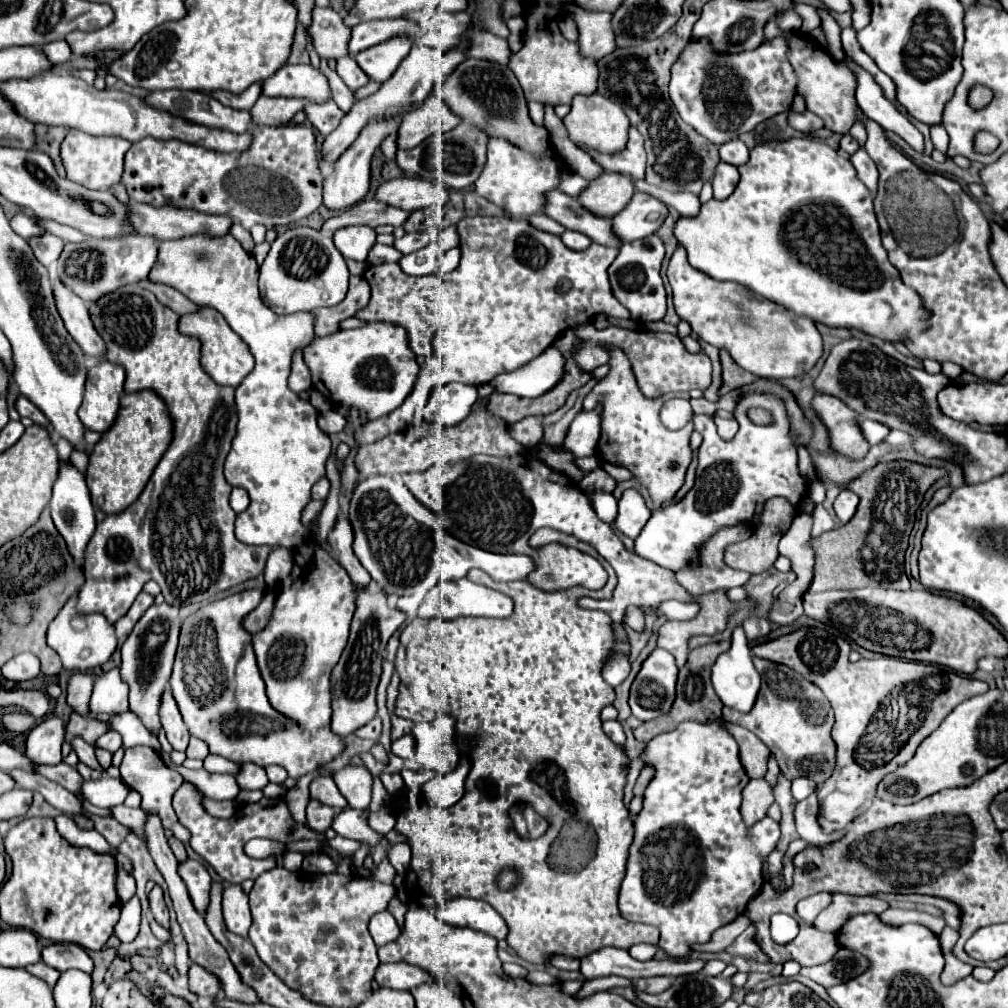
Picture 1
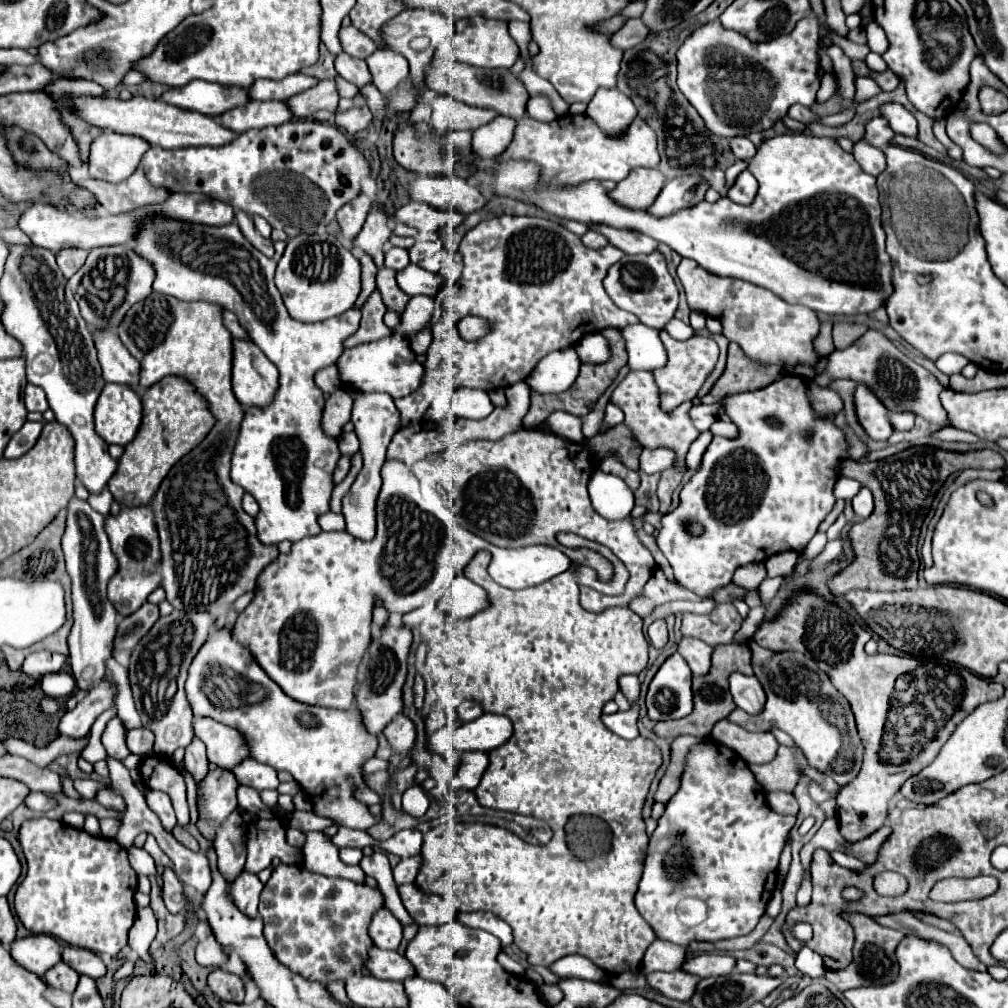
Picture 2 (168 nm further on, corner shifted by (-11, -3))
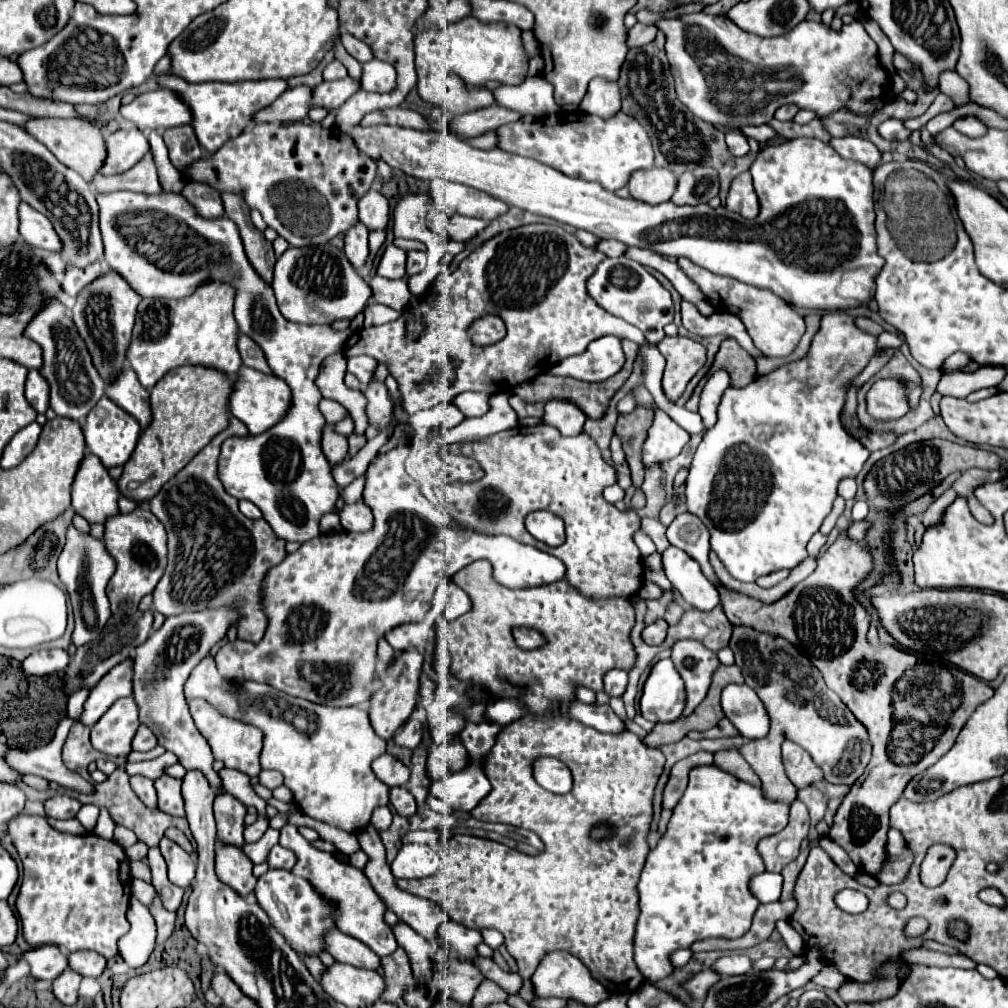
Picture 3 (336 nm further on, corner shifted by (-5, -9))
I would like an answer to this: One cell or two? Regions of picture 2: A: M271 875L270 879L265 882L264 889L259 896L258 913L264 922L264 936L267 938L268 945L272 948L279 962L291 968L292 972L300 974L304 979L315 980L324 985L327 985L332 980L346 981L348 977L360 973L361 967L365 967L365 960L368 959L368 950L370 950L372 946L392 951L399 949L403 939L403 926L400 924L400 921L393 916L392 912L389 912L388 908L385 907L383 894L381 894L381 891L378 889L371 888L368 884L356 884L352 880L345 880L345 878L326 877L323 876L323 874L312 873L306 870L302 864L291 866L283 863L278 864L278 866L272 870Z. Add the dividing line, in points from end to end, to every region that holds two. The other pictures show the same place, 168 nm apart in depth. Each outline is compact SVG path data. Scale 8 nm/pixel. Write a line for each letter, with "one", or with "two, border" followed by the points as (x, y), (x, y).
A: two, border (384, 906), (382, 905), (371, 916), (367, 926), (367, 935), (373, 945)

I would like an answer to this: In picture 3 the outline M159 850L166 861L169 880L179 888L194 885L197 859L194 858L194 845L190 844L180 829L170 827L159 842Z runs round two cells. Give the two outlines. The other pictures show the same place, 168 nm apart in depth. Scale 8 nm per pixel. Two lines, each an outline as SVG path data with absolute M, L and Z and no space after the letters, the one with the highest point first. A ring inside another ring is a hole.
M170 827L169 830L166 830L165 837L176 842L176 844L184 849L185 852L188 852L188 854L194 855L194 845L190 844L188 837L186 837L180 829L176 829L176 827Z
M162 837L159 850L166 861L169 880L179 888L185 889L194 885L197 859L188 854L176 842Z

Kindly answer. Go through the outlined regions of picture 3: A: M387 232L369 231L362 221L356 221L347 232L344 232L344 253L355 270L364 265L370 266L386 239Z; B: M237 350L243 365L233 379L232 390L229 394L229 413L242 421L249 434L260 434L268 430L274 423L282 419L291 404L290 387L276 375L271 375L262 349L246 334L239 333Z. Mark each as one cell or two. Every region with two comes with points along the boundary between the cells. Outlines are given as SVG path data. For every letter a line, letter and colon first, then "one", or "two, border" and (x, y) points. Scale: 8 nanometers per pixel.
A: two, border (369, 231), (367, 238), (368, 255), (364, 262), (365, 264)
B: two, border (243, 365), (254, 367), (270, 374)

